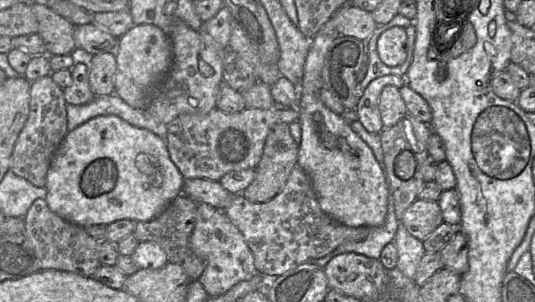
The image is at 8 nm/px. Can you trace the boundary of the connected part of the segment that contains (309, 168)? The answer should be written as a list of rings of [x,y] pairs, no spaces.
[[[332,16],[311,39],[305,60],[304,73],[298,88],[297,107],[299,124],[302,130],[297,165],[300,166],[311,180],[320,208],[324,213],[340,224],[349,227],[376,227],[385,222],[390,196],[390,188],[386,174],[376,160],[371,148],[350,128],[340,115],[328,109],[320,99],[323,88],[322,70],[326,54],[338,32]]]

